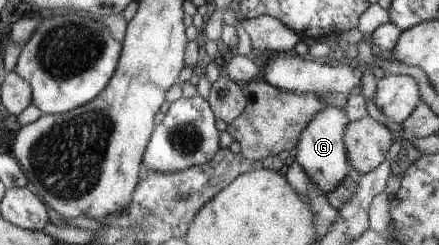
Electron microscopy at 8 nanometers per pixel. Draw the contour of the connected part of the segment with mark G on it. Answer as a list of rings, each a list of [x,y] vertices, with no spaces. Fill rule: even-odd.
[[[325,104],[311,119],[297,142],[296,162],[303,167],[311,181],[323,191],[324,195],[333,192],[350,175],[349,153],[344,140],[350,123],[344,109]]]

